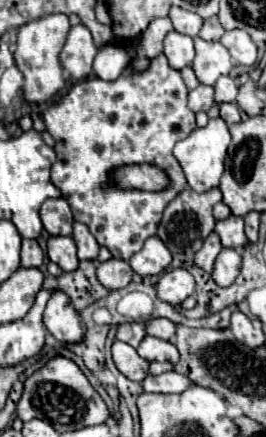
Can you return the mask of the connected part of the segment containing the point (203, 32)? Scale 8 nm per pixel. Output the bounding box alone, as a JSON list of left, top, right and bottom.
[198,17,224,41]

